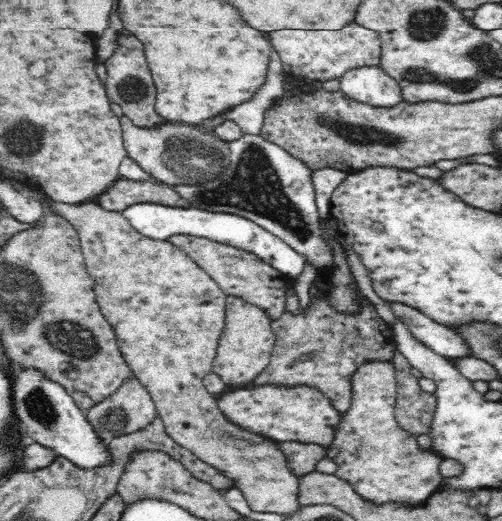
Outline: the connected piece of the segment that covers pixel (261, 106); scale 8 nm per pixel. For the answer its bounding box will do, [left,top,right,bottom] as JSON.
[225,32,287,135]

